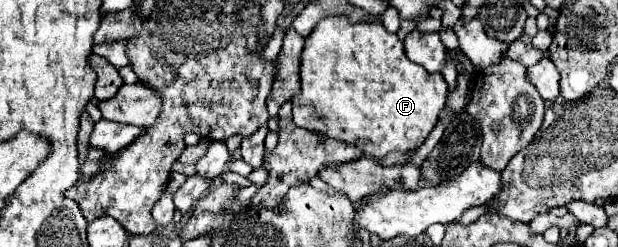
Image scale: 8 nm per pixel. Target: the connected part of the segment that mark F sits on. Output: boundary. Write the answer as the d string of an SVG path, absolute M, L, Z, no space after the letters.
M347 17L321 19L305 39L301 53L301 91L291 99L293 121L317 135L327 135L359 147L365 155L377 159L389 151L411 151L423 145L437 123L439 111L447 99L447 83L439 73L427 73L411 63L403 51L403 41L387 33L381 21L349 23Z

